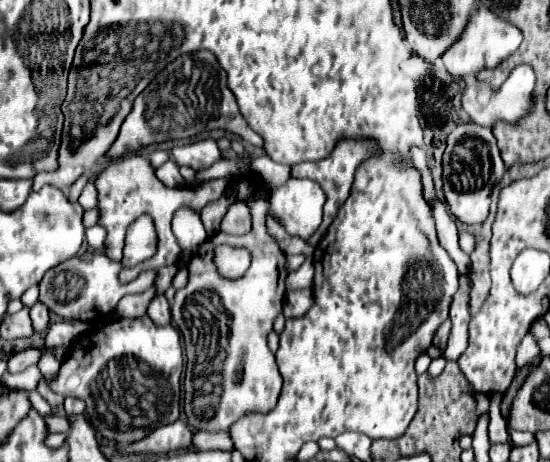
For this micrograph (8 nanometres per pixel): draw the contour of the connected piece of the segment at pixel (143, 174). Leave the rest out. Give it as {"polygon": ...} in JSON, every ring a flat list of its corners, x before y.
{"polygon":[[130,155,124,159,114,159,110,161,94,179,96,191,98,191,98,211,100,211,100,219,98,225,102,225,106,229,106,241,104,241,104,255,108,255,114,261,120,261,122,255,122,247,124,247,124,231,128,227,128,223,132,223,132,219,136,219,136,215,142,215,144,211,148,211,156,223,156,231,160,235,160,247,158,253,148,261,148,263,140,263,140,267,134,269,122,269,120,271,120,283,126,285,130,281,134,281,142,271,158,271,160,267,168,265,168,263,176,263,179,260,181,249,176,243,176,237,172,233,171,222,174,209,178,209,180,205,190,205,196,211,200,211,206,203,216,201,220,197,220,191,224,191,224,181,216,179,210,181,206,185,196,187,192,193,192,187,174,187,168,188,162,185,162,181,154,175,154,167,150,163,150,159,146,159,144,155]]}

